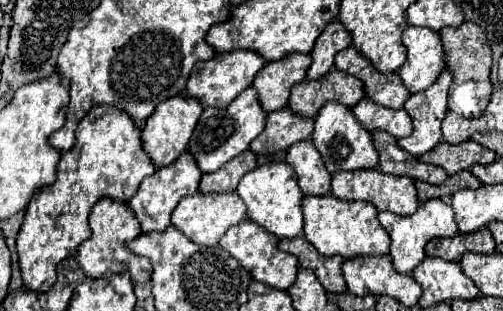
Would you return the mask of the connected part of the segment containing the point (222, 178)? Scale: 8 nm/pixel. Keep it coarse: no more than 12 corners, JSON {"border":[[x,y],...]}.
{"border":[[246,150],[216,174],[204,174],[202,194],[232,192],[240,178],[256,168]]}

